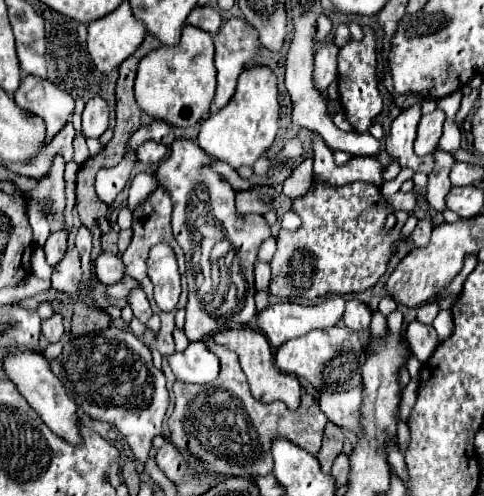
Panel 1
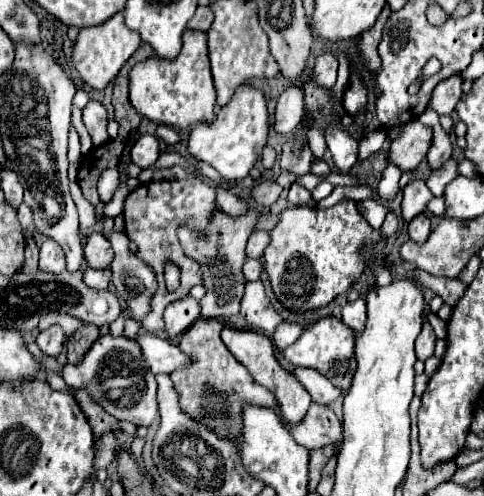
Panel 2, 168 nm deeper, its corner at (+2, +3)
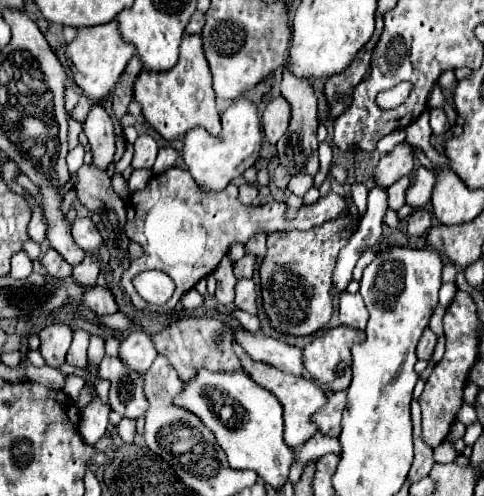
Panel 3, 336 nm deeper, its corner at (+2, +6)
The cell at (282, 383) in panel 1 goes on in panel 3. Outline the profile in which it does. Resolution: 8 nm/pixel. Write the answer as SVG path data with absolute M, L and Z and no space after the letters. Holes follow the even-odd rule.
M233 344L233 350L237 354L237 358L241 360L241 366L243 370L263 388L267 388L271 394L275 394L279 398L279 402L283 404L283 418L285 418L285 444L289 444L289 448L297 448L301 444L305 444L315 432L317 432L317 426L313 424L313 414L327 404L327 396L325 392L309 378L305 376L293 376L293 374L285 374L269 364L261 364L261 362L253 362L245 350L241 350L239 344Z

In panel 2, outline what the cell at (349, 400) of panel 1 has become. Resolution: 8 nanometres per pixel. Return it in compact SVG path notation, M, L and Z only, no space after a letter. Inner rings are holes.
M295 367L295 369L291 369L291 371L293 371L295 377L299 379L299 383L309 391L309 395L311 395L311 399L313 399L315 403L331 405L333 401L337 401L337 399L341 399L341 397L345 395L345 391L333 387L333 383L331 383L327 377L319 375L317 371L311 371L311 369L307 369L307 367Z

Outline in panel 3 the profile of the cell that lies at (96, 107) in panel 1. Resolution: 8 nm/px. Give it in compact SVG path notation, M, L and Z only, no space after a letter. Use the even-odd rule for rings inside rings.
M95 104L91 108L83 130L89 138L93 164L101 170L107 170L113 164L115 156L115 132L113 132L113 122L103 106Z

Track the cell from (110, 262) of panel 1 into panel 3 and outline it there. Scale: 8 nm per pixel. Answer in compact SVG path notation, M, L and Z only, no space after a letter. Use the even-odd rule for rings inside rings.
M75 218L75 222L71 224L71 236L75 244L85 252L95 252L103 242L91 218Z

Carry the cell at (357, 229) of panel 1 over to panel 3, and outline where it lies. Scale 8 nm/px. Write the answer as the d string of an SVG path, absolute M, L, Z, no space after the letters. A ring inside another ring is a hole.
M341 216L311 230L291 230L285 236L267 234L267 254L259 266L261 298L269 322L279 334L309 336L331 320L331 276L339 250L353 234L353 230L345 228L351 220L351 216Z

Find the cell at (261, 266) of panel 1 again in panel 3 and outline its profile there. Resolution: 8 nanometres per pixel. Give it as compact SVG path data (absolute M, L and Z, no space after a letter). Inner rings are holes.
M243 256L233 264L233 272L237 278L251 278L255 270L255 256Z

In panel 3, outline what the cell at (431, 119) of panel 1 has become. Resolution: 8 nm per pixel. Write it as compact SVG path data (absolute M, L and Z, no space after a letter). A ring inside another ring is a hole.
M407 142L399 144L393 152L383 156L373 172L373 182L375 186L389 188L395 184L399 178L409 176L413 170L413 150Z

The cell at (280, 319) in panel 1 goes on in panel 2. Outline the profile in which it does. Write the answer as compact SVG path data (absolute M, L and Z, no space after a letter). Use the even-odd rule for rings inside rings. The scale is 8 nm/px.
M259 281L245 285L245 295L241 299L241 315L247 319L253 331L263 331L265 335L273 335L273 331L283 323L281 313L273 309Z

